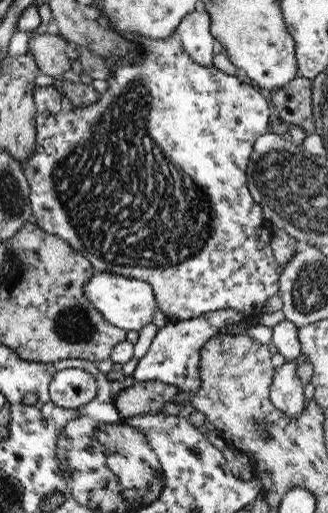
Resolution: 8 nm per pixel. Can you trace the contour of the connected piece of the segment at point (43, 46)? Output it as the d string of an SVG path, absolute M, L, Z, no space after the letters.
M54 31L45 34L33 34L27 42L27 51L31 53L39 73L52 76L61 82L61 74L70 70L70 59L66 56L66 42Z

